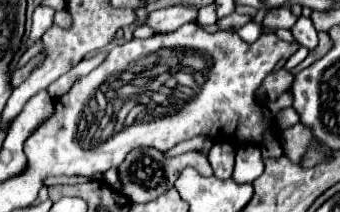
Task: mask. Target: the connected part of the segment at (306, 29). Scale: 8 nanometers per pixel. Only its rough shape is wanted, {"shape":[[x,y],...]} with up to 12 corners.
{"shape":[[299,18],[291,28],[293,38],[317,48],[317,30],[309,18]]}

